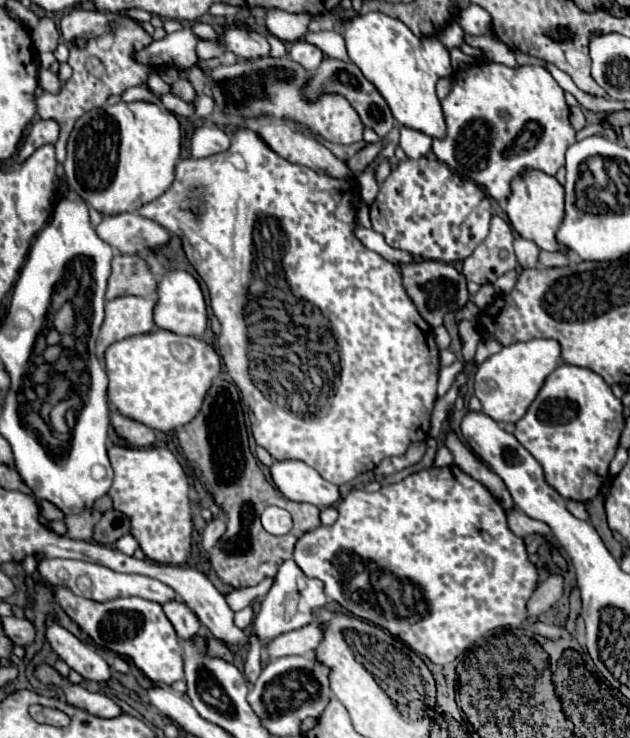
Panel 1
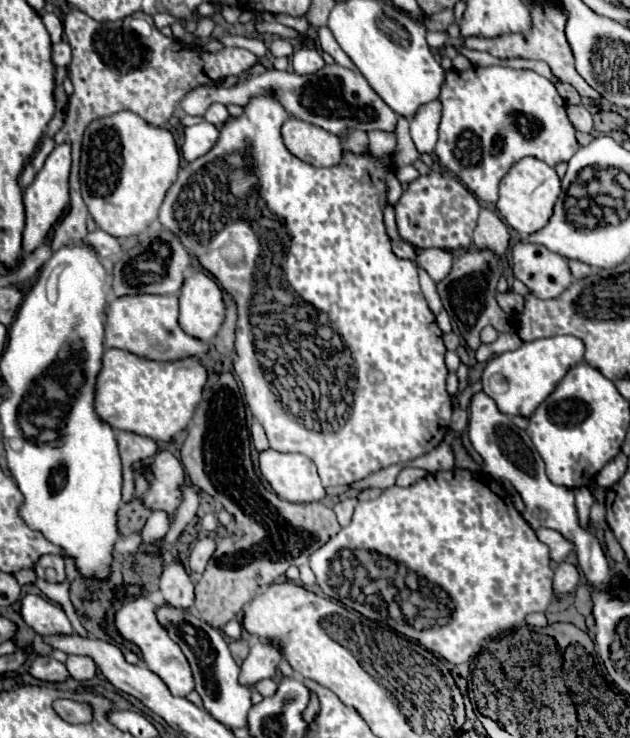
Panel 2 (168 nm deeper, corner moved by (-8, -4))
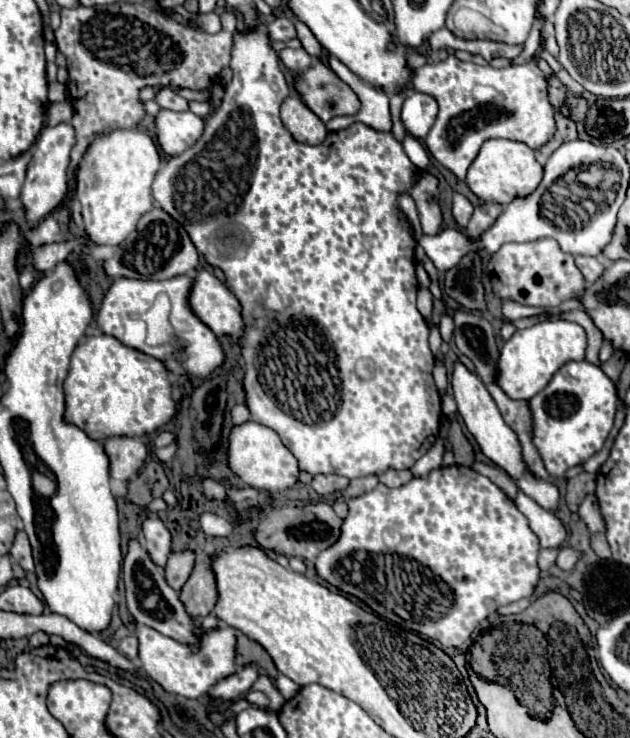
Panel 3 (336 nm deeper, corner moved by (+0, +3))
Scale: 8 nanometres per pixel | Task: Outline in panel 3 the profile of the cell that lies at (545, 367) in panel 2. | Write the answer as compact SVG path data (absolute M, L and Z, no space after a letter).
M546 321L536 323L528 329L518 329L512 339L508 339L498 357L496 385L510 399L532 399L540 393L552 375L568 361L582 361L586 351L586 333L578 323L570 321Z

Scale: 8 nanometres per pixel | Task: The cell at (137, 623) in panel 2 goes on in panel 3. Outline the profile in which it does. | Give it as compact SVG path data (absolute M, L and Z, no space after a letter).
M138 625L136 627L138 645L140 645L140 663L142 669L152 677L158 685L162 685L164 691L186 697L186 699L198 699L206 695L222 677L228 677L234 673L234 645L236 645L236 633L228 625L220 625L214 631L202 633L202 647L198 651L192 651L190 647L160 635L158 631Z

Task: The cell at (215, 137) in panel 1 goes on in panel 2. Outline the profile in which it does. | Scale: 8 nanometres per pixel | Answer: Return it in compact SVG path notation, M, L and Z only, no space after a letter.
M200 122L190 128L184 128L184 142L182 142L182 158L186 162L196 160L198 156L204 156L218 140L218 128L210 122Z

